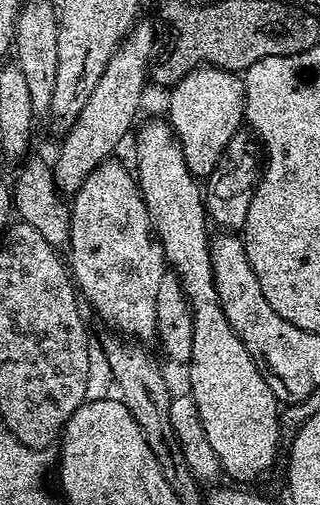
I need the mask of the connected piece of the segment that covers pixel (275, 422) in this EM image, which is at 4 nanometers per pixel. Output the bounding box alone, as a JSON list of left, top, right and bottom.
[133,118,283,485]

